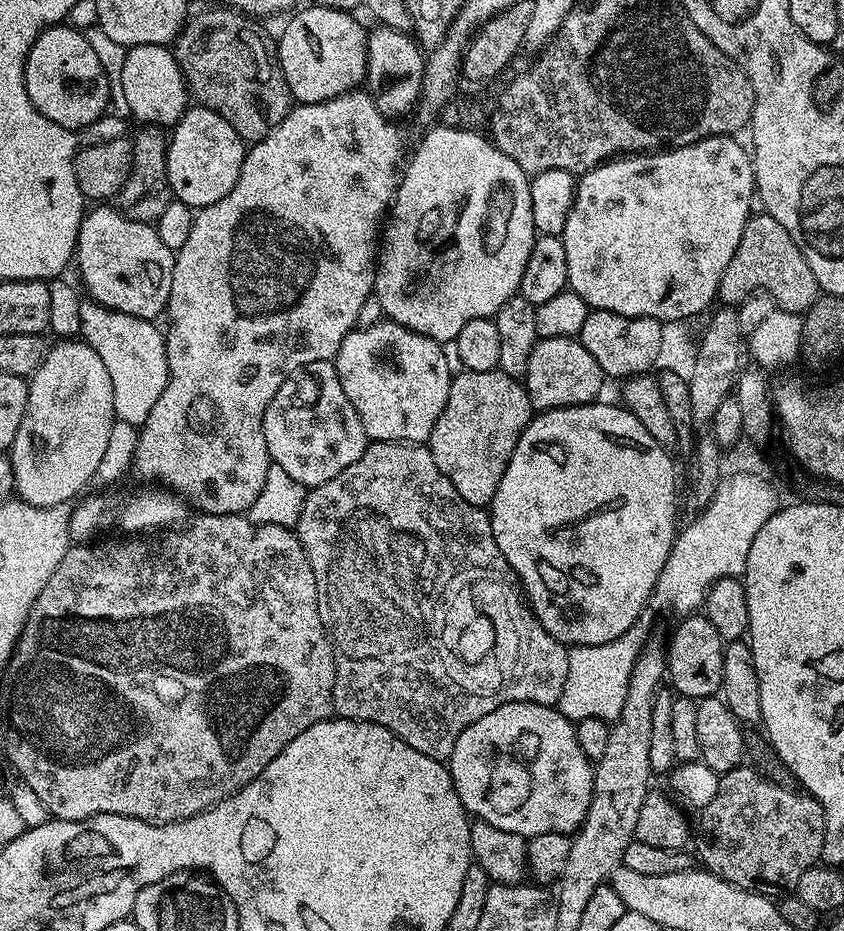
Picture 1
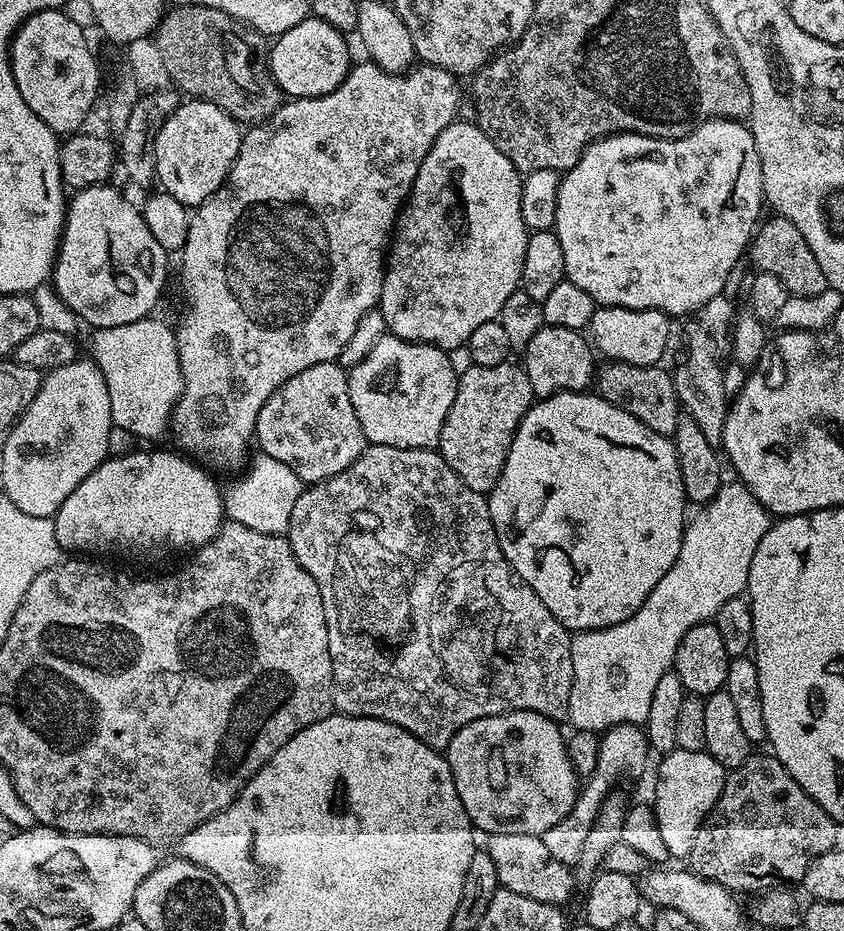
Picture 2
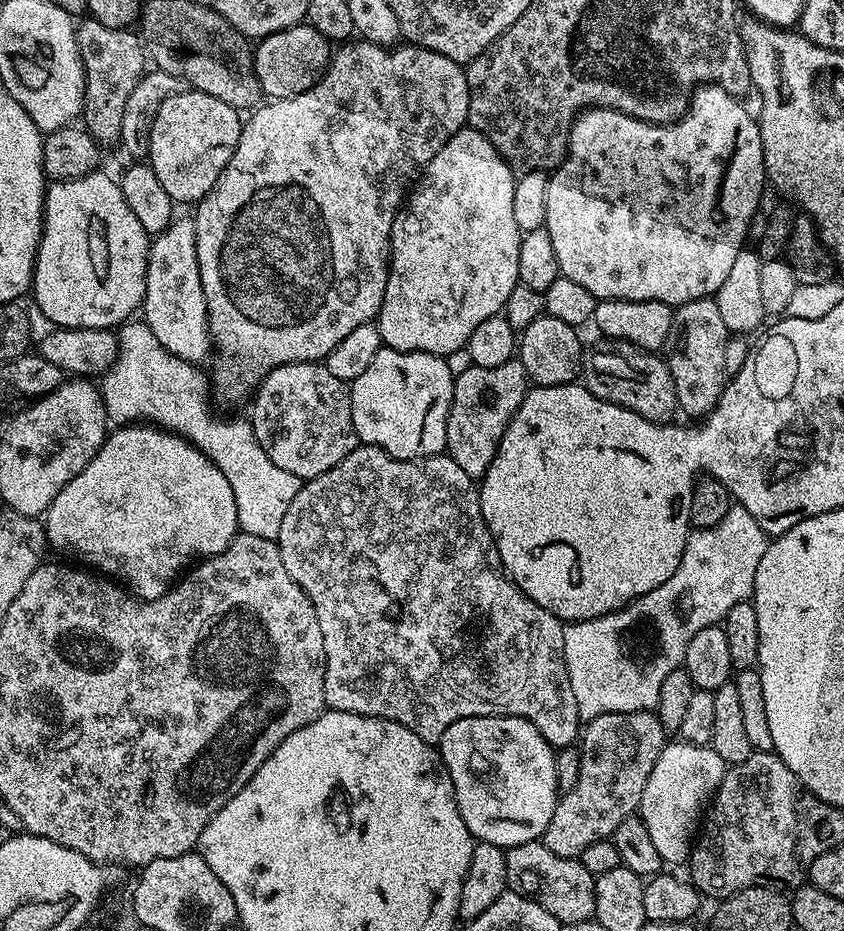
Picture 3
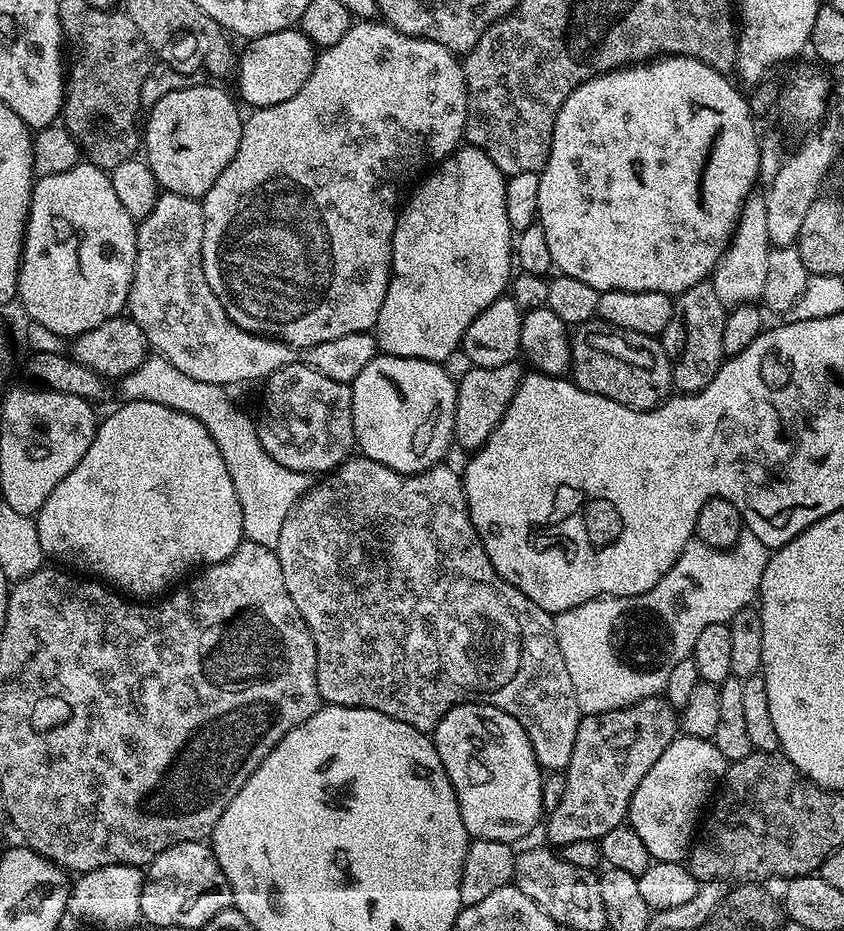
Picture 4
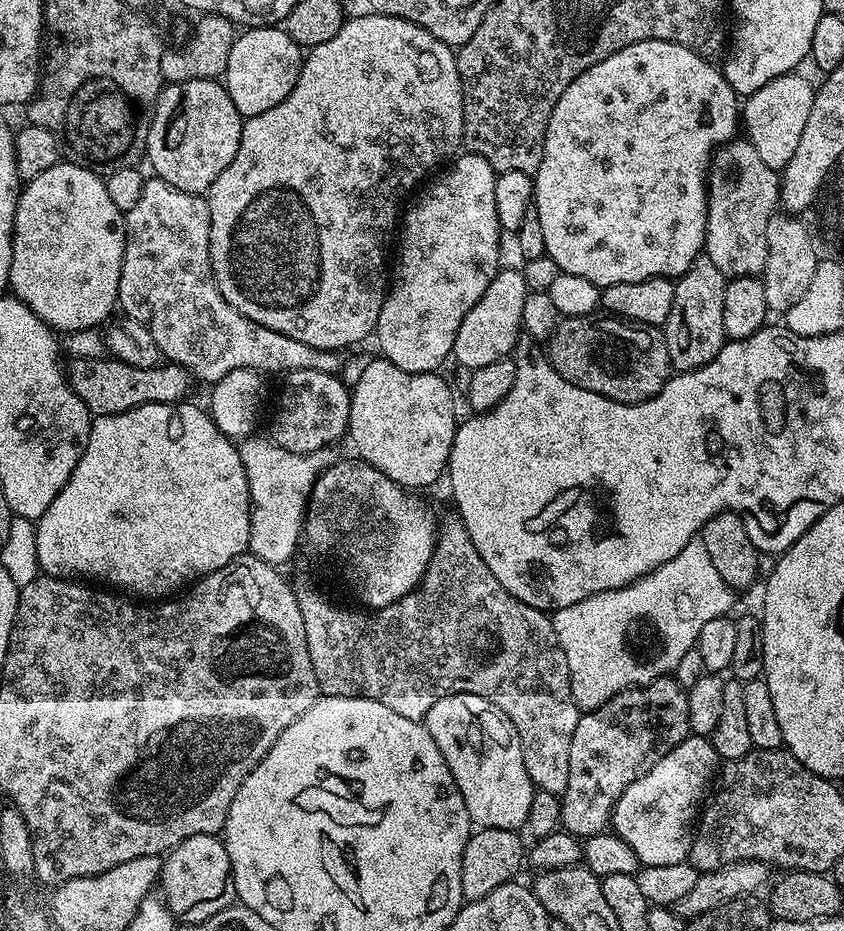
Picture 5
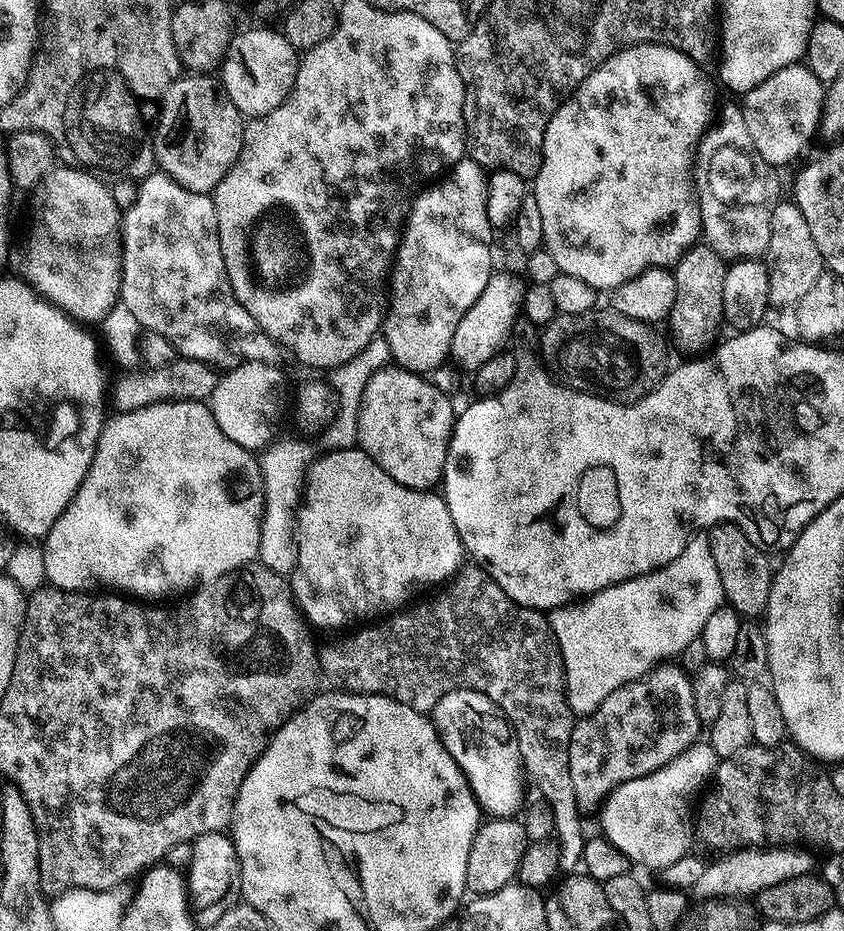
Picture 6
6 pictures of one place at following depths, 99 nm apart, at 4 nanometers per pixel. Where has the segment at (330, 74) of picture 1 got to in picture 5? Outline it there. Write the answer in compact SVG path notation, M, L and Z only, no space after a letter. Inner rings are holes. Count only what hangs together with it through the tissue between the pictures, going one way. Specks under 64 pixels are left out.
M283 27L250 28L241 31L230 46L230 62L222 83L241 116L257 116L285 100L294 90L302 67L302 49Z

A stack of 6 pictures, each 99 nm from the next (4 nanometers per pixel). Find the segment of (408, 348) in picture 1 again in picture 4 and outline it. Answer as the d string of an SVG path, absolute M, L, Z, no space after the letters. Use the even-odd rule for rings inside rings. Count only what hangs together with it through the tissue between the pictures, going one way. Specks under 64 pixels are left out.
M377 354L350 385L355 447L359 455L368 456L374 462L382 462L382 466L390 466L390 470L398 470L402 474L418 474L425 472L427 468L435 468L445 459L448 447L453 447L454 444L452 431L456 409L456 386L457 381L452 380L450 374L446 374L443 363Z

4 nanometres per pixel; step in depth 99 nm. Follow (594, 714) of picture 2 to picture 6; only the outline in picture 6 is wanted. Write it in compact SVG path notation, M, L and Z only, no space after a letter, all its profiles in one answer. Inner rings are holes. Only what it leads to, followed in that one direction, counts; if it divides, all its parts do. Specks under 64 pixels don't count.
M694 534L686 542L686 550L682 550L682 554L678 554L678 558L674 558L674 562L670 562L645 576L630 578L621 584L603 588L602 591L594 592L579 602L566 604L562 608L551 609L548 625L552 627L552 632L556 636L556 644L560 648L560 657L564 663L564 692L568 695L568 705L573 717L589 716L594 710L598 710L598 706L602 706L602 702L606 702L606 698L610 698L610 694L614 694L614 690L618 690L618 686L626 686L631 680L642 678L656 665L679 657L680 652L686 650L687 644L700 639L700 631L702 626L706 626L706 618L710 618L710 614L714 614L714 610L721 608L724 603L722 578L718 578L718 566L714 566L714 554L710 554L710 542L707 535Z

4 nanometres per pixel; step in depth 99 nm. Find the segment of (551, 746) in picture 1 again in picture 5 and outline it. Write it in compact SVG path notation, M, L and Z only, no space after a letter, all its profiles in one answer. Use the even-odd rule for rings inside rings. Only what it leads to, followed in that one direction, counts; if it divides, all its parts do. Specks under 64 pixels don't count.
M454 692L446 698L438 698L438 702L430 706L422 723L430 730L430 738L434 738L438 750L442 750L442 758L446 758L450 774L454 774L454 782L466 802L466 810L473 825L502 830L523 829L530 814L534 785L530 774L526 774L526 762L522 758L522 742L518 738L518 730L514 730L514 722L510 722L510 718L502 714L502 710L494 706L494 702L478 694Z

